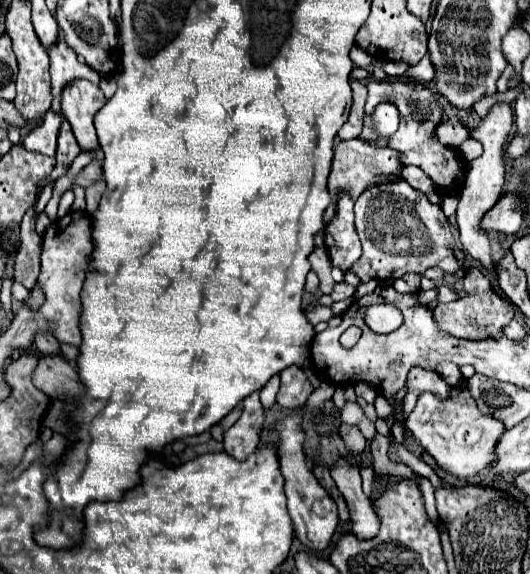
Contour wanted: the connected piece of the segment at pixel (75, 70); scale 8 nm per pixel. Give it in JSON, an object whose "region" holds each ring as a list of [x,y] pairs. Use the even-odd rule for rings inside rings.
{"region":[[[59,29],[59,37],[55,41],[55,45],[49,49],[49,59],[51,59],[51,83],[53,83],[53,105],[51,111],[61,111],[59,103],[61,103],[61,87],[65,83],[71,83],[77,77],[89,79],[91,83],[99,83],[99,73],[93,71],[91,67],[83,65],[77,61],[75,51],[67,45],[65,41],[65,33]]]}

